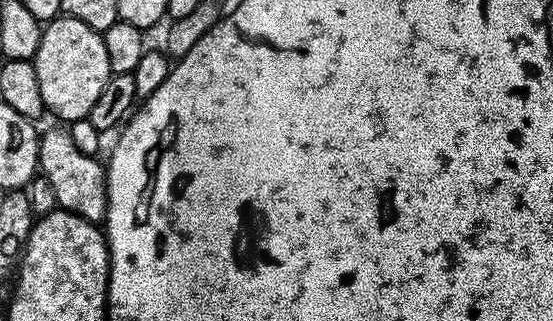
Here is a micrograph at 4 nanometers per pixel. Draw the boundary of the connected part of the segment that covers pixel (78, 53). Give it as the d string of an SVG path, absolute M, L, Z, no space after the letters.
M57 16L41 29L40 43L35 59L38 72L38 88L42 88L42 100L47 113L57 114L64 124L71 124L88 116L94 108L94 100L106 88L112 77L110 59L106 57L103 33L86 28L82 20Z

